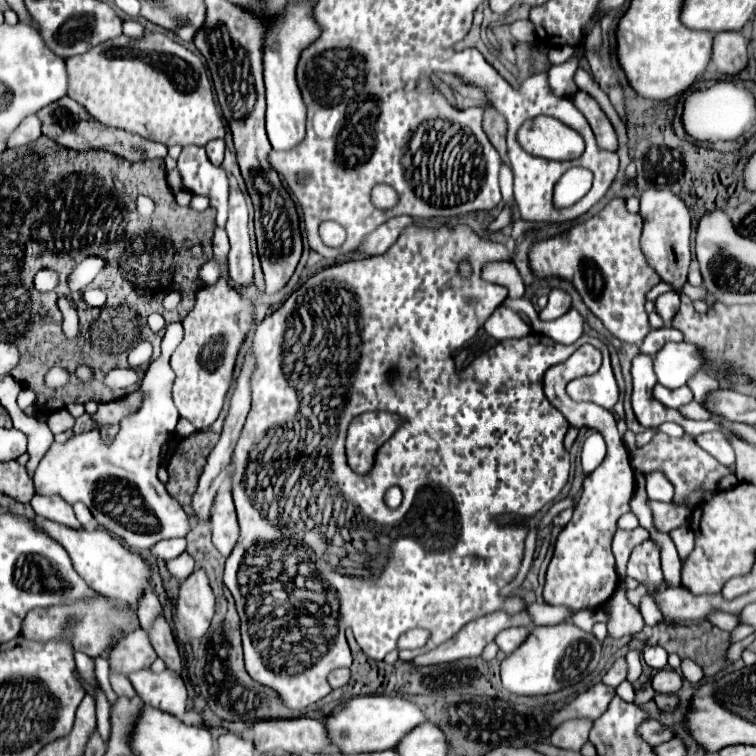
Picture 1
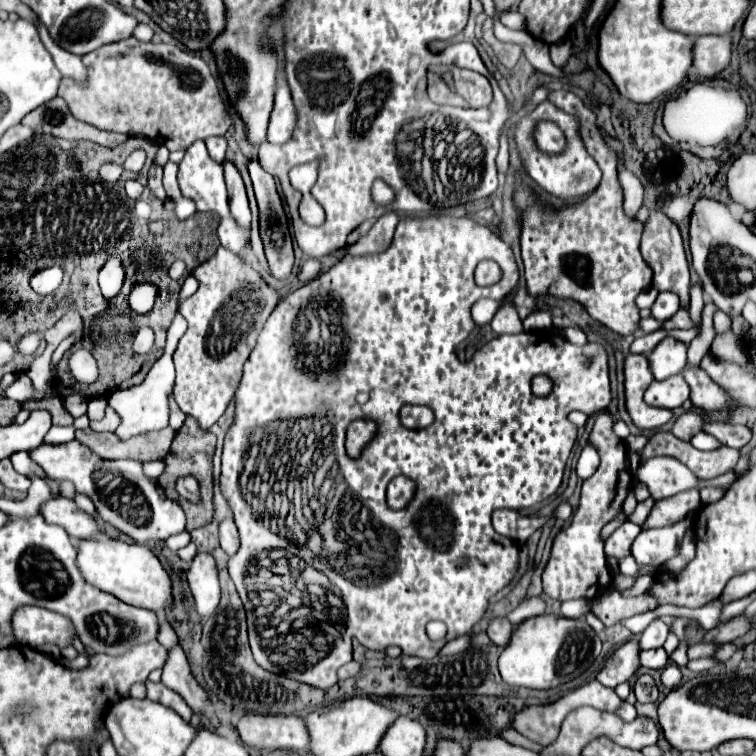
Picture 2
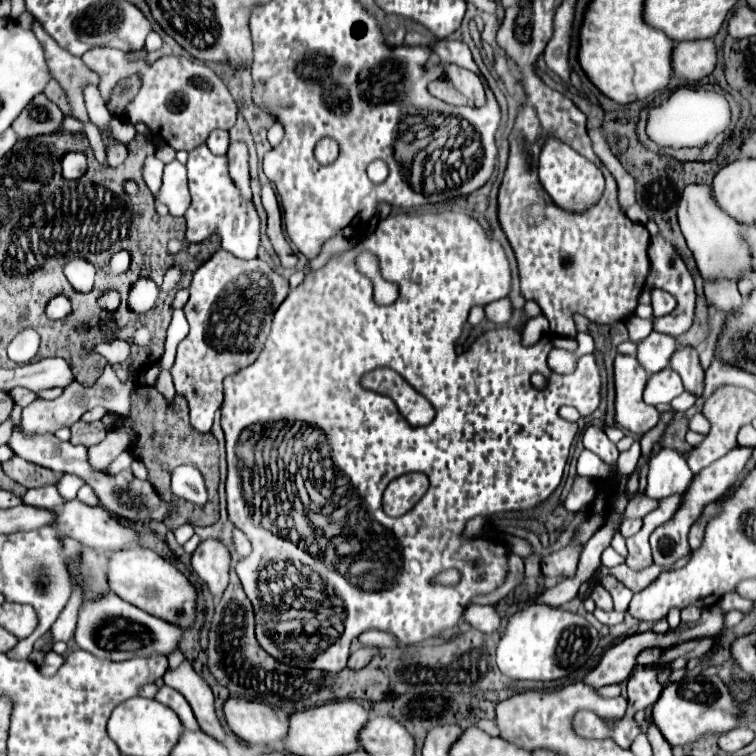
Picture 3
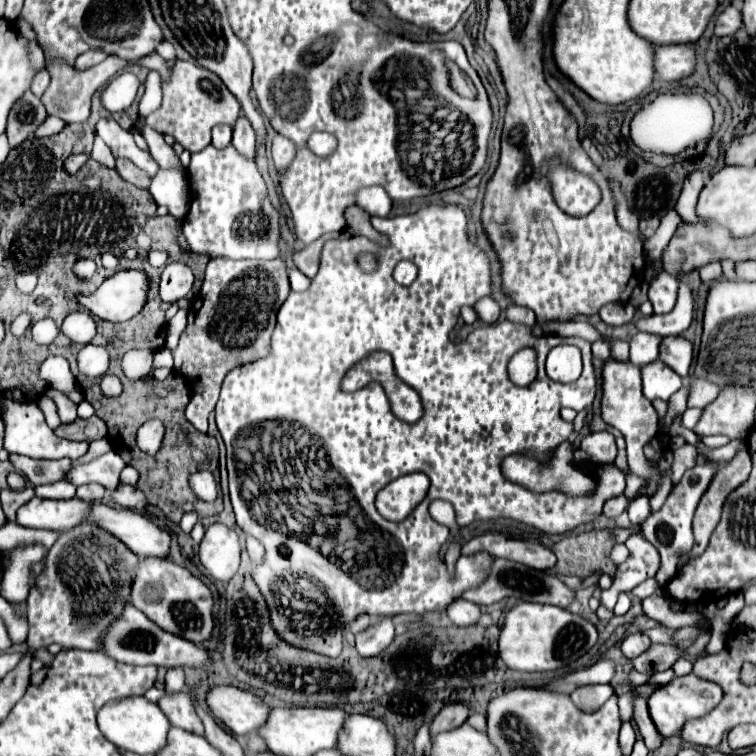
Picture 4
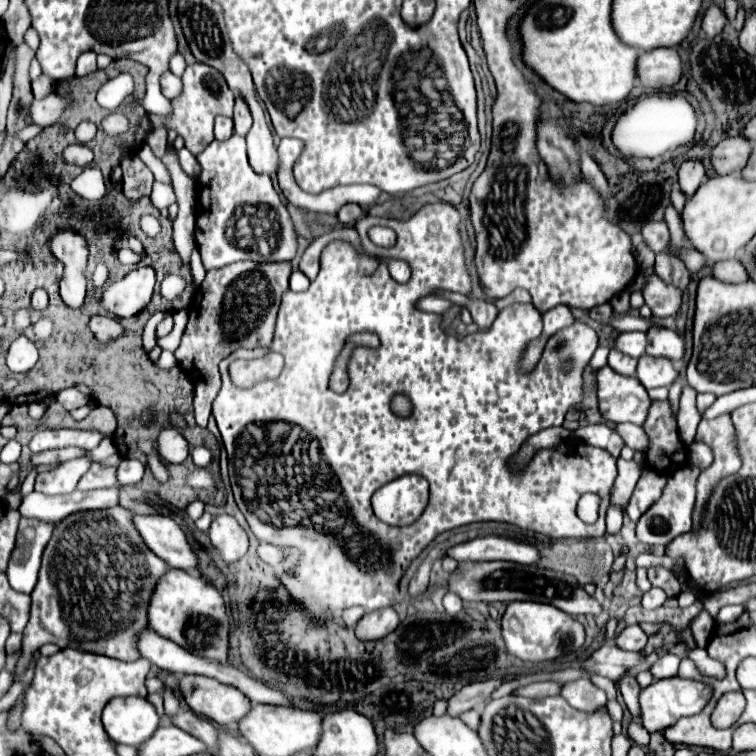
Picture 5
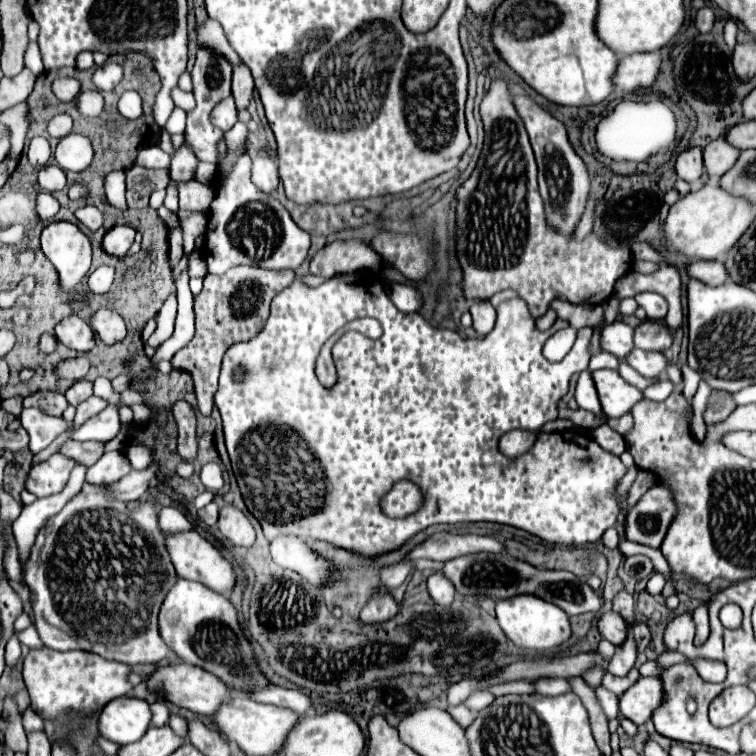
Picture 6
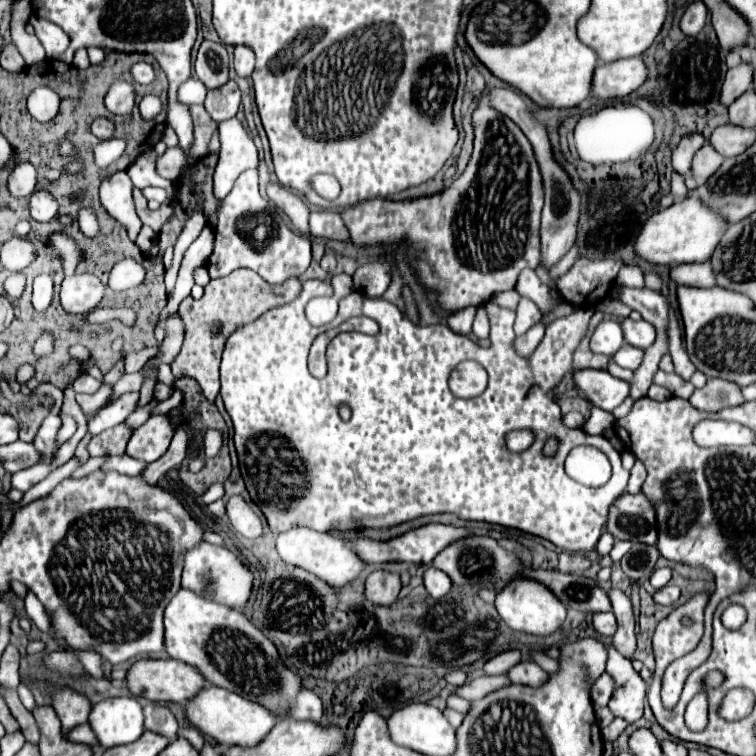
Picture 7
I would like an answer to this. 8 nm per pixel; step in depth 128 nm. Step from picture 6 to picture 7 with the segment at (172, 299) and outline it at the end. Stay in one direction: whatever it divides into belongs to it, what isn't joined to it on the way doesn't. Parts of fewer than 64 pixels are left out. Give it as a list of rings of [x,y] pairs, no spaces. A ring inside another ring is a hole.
[[[156,328],[156,344],[154,346],[146,347],[140,352],[132,352],[126,356],[126,372],[140,372],[142,366],[158,354],[160,340],[162,340],[162,330]],[[102,384],[102,388],[94,394],[76,394],[76,400],[82,406],[84,414],[88,414],[88,412],[94,412],[96,408],[100,408],[110,398],[110,394],[112,394],[112,388]]]

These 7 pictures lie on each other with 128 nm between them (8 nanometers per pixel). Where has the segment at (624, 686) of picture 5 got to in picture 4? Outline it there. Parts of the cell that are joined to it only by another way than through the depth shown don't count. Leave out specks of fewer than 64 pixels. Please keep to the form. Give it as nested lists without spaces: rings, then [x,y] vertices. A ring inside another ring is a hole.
[[[634,694],[634,722],[638,726],[638,732],[644,740],[644,744],[650,750],[656,750],[660,746],[660,734],[656,732],[656,726],[652,724],[652,718],[650,718],[648,708],[646,708],[646,700],[638,694]]]

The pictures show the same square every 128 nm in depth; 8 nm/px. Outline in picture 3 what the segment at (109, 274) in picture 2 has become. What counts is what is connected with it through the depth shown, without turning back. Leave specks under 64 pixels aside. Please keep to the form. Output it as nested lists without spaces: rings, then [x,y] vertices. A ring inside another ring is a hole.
[[[121,250],[112,256],[112,260],[110,260],[110,270],[112,270],[114,274],[121,274],[128,270],[130,261],[130,254],[126,250]]]

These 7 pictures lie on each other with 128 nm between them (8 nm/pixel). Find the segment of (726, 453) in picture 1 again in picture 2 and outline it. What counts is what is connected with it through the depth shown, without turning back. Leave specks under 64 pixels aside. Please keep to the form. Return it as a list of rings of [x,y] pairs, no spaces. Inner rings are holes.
[[[698,432],[696,436],[692,436],[690,442],[698,450],[716,450],[720,446],[720,442],[712,434],[708,434],[708,432]]]

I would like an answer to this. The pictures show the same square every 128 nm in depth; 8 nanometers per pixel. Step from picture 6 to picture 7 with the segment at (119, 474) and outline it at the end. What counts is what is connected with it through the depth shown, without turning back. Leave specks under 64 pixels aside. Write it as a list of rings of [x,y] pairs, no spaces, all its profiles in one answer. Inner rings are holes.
[[[124,454],[124,456],[112,456],[110,462],[106,462],[102,468],[112,468],[112,470],[126,474],[126,476],[140,476],[142,470],[146,468],[146,462],[130,458],[128,454]]]

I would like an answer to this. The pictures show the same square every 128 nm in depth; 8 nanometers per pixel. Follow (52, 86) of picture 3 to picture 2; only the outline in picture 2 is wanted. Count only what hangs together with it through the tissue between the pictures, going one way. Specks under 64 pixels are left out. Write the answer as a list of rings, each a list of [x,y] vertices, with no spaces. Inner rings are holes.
[[[128,38],[88,52],[82,62],[88,70],[86,84],[62,78],[58,86],[58,96],[64,98],[76,120],[110,132],[144,136],[164,144],[170,152],[186,150],[196,140],[206,140],[208,136],[224,136],[232,126],[228,106],[222,102],[208,64],[184,48],[174,44],[144,44]],[[170,100],[178,108],[174,114],[164,110],[164,104]]]

